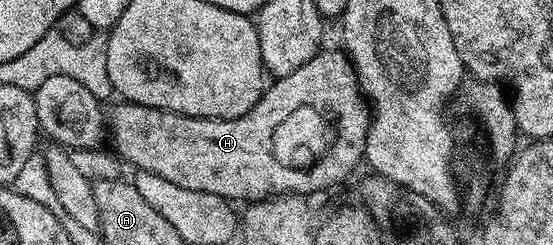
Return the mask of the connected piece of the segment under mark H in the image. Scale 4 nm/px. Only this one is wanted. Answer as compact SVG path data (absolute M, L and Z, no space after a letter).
M340 48L336 51L321 49L309 62L302 64L302 68L290 72L290 76L275 79L254 108L237 118L191 118L137 102L121 101L119 105L110 110L106 126L115 153L127 165L129 162L136 170L154 172L180 188L227 198L233 204L259 202L273 194L313 196L350 177L352 169L365 161L370 103L360 89L352 59Z

